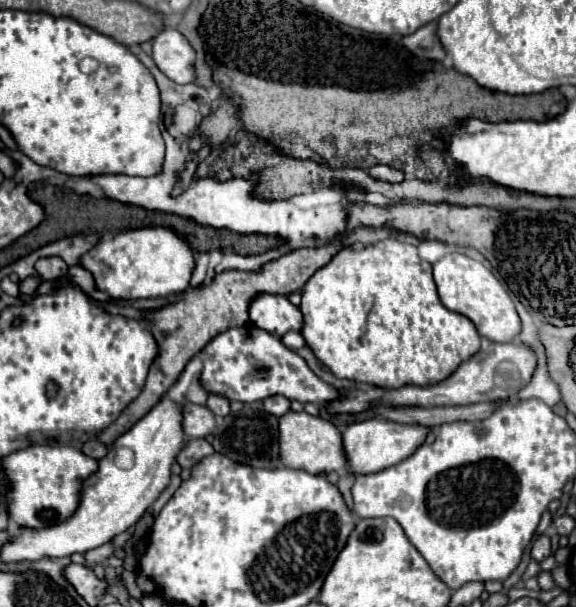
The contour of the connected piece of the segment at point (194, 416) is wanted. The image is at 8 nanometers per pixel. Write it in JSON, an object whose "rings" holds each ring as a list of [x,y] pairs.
{"rings":[[[187,401],[183,411],[183,431],[189,439],[203,439],[215,431],[215,415],[207,407]]]}

